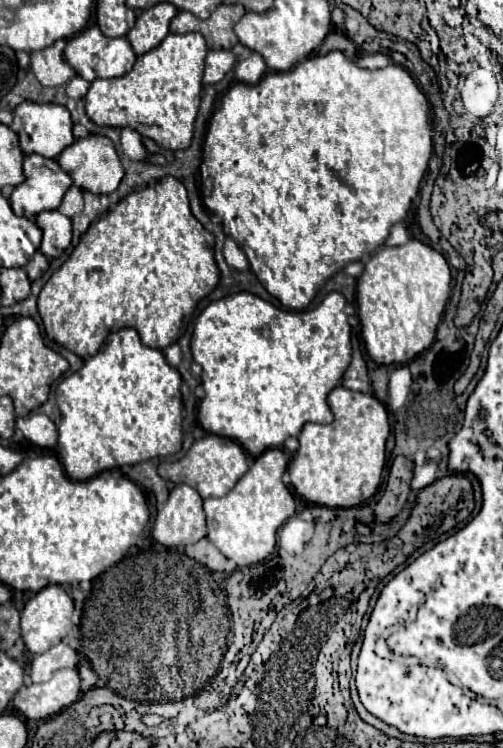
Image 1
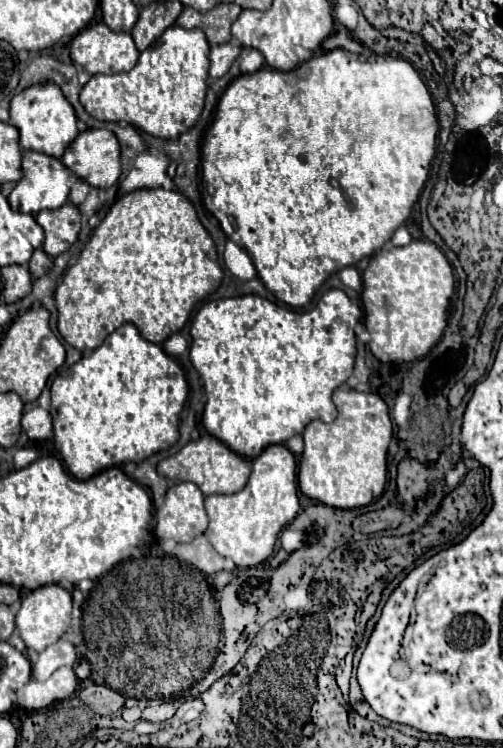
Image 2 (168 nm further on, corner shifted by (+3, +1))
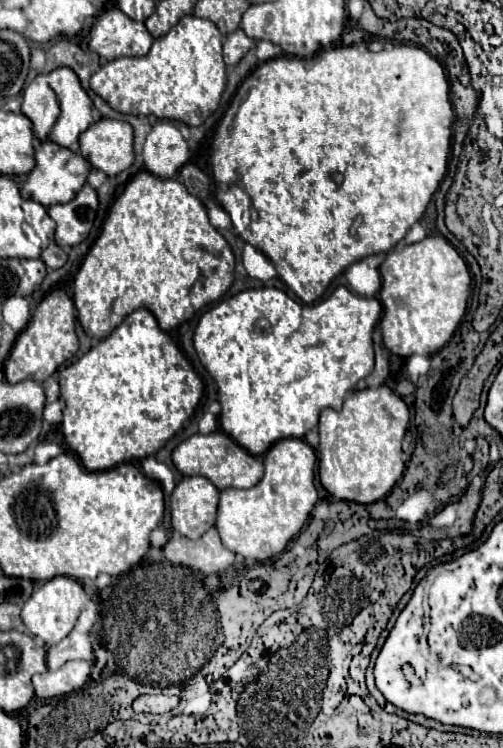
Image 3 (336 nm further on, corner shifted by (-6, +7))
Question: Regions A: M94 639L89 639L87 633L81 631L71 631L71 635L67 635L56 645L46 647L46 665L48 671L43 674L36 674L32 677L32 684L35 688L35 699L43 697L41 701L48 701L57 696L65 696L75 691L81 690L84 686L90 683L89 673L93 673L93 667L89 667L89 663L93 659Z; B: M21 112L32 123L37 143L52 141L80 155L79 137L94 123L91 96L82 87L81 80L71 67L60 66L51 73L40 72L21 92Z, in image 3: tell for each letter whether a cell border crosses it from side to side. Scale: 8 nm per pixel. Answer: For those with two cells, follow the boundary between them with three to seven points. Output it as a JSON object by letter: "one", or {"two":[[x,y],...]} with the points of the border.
{"A":{"two":[[82,660],[74,659],[65,662],[55,670],[48,670]]},"B":"one"}

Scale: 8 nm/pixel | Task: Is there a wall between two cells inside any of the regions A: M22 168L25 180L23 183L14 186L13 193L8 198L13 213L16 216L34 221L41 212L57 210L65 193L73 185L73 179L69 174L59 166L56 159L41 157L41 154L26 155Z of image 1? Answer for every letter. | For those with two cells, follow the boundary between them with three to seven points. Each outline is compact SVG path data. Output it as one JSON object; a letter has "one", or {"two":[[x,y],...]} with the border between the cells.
{"A":"one"}

